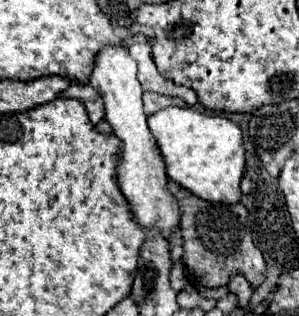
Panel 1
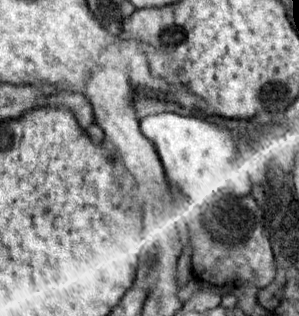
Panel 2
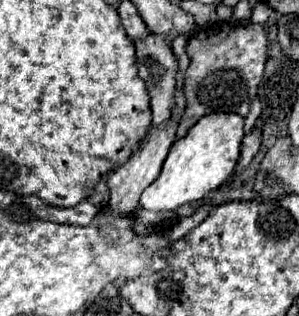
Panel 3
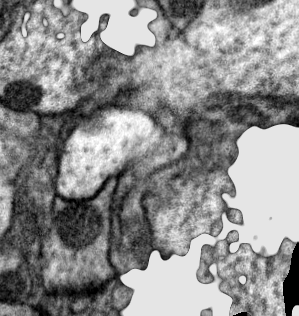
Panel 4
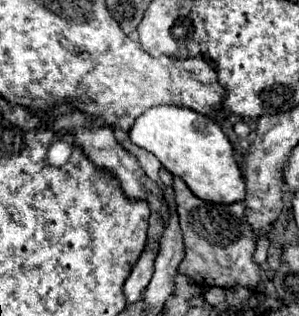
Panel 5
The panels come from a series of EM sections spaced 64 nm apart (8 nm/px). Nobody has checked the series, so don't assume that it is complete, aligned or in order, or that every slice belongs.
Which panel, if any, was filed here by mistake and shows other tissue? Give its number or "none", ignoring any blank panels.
none

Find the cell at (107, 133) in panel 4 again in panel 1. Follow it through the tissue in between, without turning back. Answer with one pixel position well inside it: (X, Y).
(205, 154)

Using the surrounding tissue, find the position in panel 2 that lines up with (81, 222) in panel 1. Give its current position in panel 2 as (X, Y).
(79, 228)

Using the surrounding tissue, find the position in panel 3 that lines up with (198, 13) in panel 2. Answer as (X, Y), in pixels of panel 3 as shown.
(194, 313)

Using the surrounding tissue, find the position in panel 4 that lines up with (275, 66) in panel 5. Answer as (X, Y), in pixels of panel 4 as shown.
(31, 65)

